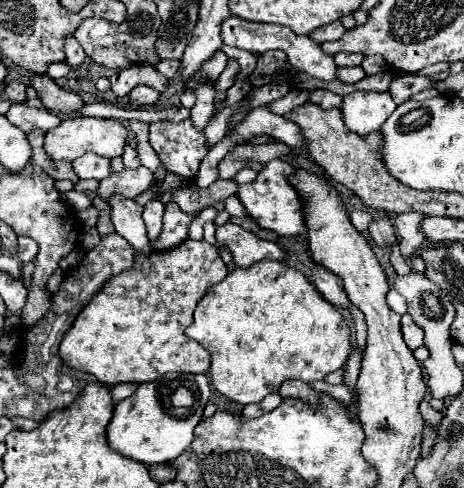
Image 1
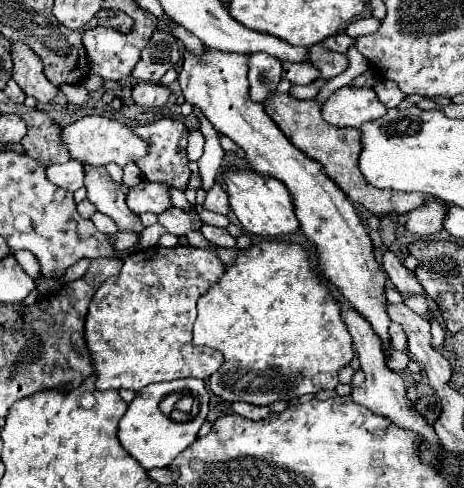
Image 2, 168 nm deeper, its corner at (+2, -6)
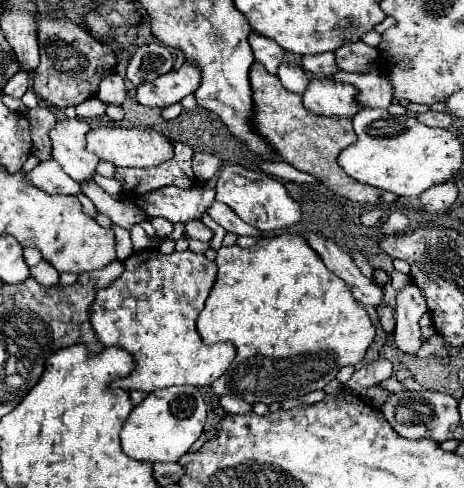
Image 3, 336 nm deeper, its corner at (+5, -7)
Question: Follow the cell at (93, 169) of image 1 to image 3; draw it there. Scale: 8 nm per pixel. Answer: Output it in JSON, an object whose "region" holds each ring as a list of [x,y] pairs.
{"region":[[[44,161],[44,163],[38,163],[28,179],[42,191],[46,193],[64,193],[64,195],[76,195],[80,191],[80,185],[70,179],[62,167],[54,161]]]}

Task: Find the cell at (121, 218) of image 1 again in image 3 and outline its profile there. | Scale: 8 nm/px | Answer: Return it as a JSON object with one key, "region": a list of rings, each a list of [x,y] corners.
{"region":[[[66,119],[50,131],[52,157],[80,185],[92,181],[98,167],[98,157],[86,151],[84,135],[88,131],[90,125],[80,119]]]}

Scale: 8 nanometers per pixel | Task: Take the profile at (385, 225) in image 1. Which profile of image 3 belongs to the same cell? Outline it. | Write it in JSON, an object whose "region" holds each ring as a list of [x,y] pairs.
{"region":[[[408,281],[398,293],[396,293],[396,331],[394,339],[398,349],[402,349],[408,355],[414,355],[422,345],[420,325],[418,319],[422,313],[428,311],[426,299],[422,297],[422,289],[416,287],[414,281]]]}

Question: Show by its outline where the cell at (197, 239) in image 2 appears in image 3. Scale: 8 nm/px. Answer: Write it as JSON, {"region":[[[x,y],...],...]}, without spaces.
{"region":[[[280,233],[262,237],[248,249],[238,245],[220,247],[216,265],[218,277],[198,315],[196,329],[206,345],[232,343],[236,347],[236,359],[230,363],[228,371],[210,385],[214,395],[238,395],[248,403],[282,403],[324,389],[336,377],[338,369],[364,359],[374,339],[370,317],[364,307],[354,301],[348,285],[322,263],[320,255],[304,237]]]}

